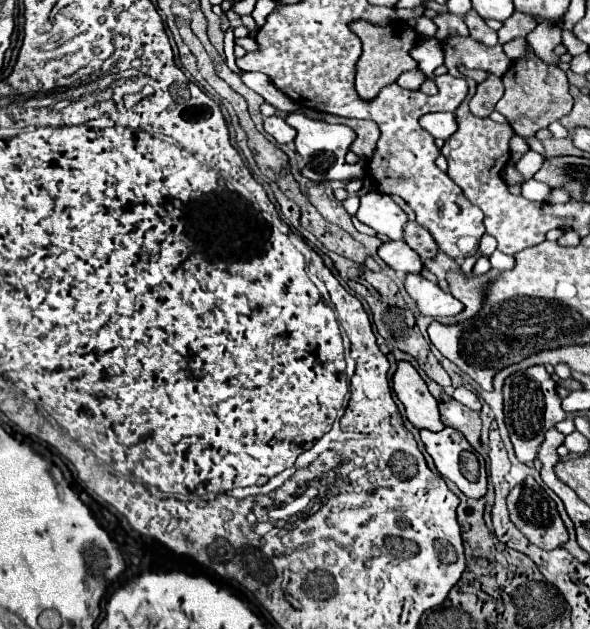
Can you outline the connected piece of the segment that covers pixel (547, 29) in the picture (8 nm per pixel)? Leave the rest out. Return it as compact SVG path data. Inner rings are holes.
M540 22L536 28L534 28L534 32L530 32L528 36L526 36L526 40L528 40L528 44L534 48L534 52L536 52L536 56L540 56L544 62L554 62L556 58L554 58L554 54L552 54L552 50L554 50L554 46L558 46L560 44L560 26L558 24L552 24L552 22Z

